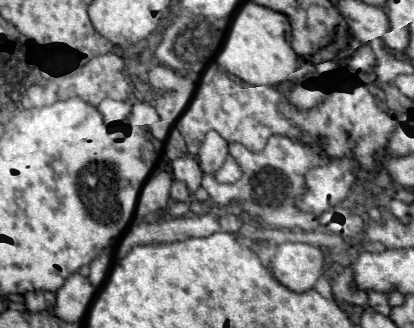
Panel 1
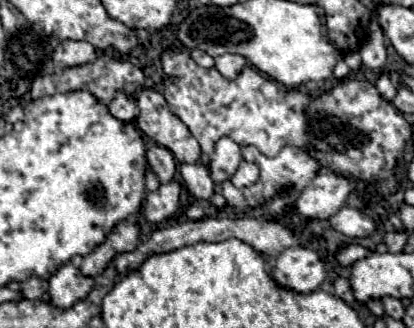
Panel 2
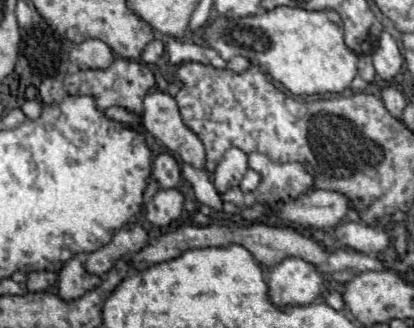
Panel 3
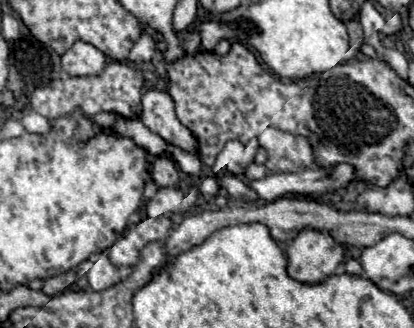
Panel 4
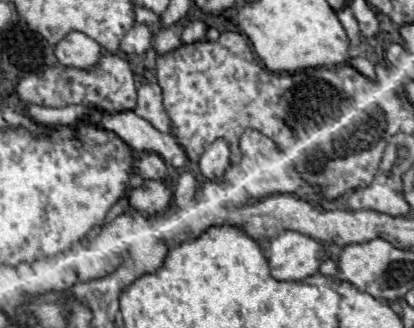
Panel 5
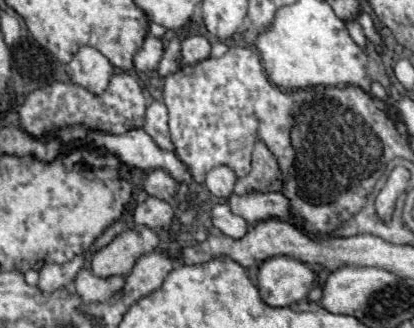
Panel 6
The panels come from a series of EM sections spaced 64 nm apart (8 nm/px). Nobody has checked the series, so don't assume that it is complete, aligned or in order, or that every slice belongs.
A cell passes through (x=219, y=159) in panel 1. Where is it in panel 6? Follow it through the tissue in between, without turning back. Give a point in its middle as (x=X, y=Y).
(x=221, y=181)

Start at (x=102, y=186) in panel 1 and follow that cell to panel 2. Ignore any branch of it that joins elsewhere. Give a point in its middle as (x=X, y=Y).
(x=19, y=208)

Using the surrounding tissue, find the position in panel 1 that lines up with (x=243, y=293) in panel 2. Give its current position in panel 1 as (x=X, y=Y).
(x=235, y=293)

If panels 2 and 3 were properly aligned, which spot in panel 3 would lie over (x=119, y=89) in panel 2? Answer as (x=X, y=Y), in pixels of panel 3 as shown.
(x=130, y=89)

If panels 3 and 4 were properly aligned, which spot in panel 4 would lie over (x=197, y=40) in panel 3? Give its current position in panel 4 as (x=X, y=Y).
(x=183, y=32)

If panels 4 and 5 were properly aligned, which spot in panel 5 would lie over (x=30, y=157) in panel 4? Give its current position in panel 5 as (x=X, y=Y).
(x=17, y=142)

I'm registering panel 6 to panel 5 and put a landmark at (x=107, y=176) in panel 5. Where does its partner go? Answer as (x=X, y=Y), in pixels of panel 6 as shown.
(x=113, y=190)

